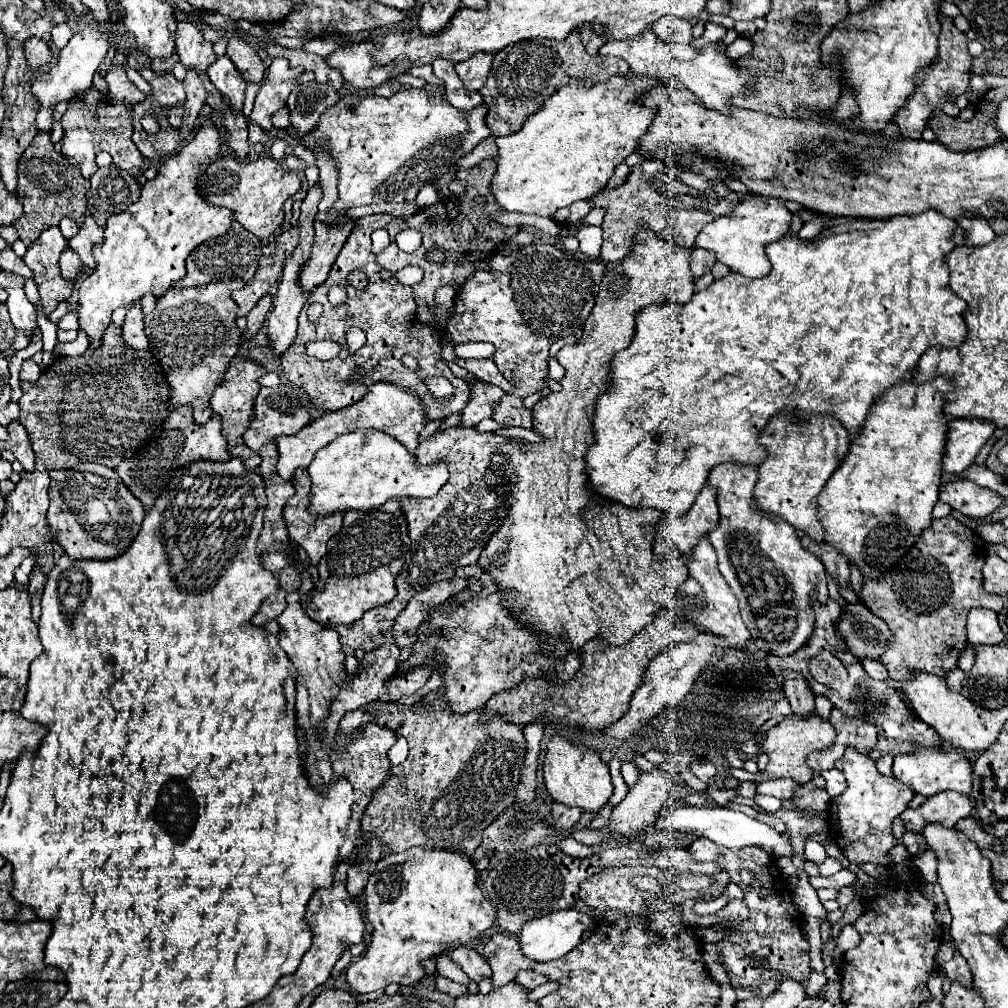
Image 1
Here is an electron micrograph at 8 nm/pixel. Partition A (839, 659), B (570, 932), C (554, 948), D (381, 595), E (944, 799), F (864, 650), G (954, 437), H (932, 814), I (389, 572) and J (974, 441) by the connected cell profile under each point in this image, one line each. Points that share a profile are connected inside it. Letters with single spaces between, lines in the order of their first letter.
A
B C
D I
E H
F
G J

